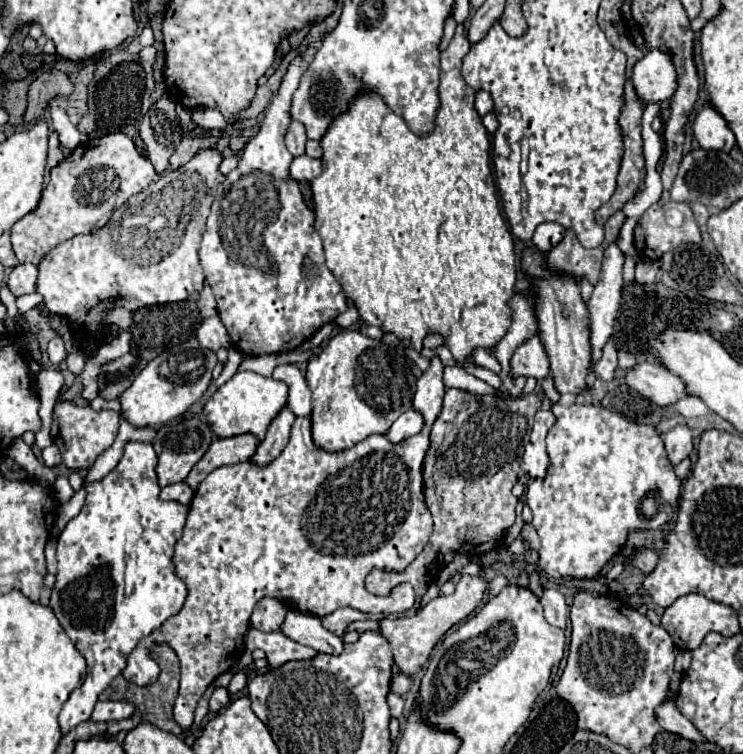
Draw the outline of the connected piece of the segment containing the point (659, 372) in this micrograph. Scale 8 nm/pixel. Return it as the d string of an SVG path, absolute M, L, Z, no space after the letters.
M650 362L634 364L632 368L626 370L624 380L632 390L656 402L658 406L670 406L686 394L684 382L660 364Z

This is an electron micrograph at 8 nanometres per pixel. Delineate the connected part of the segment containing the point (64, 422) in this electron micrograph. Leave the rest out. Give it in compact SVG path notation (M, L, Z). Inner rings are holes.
M62 392L56 400L54 412L52 412L52 426L58 426L58 436L54 438L54 444L62 452L62 462L70 470L86 470L94 464L98 454L102 454L106 448L112 446L116 434L118 434L120 414L114 410L94 410L92 406L76 406L72 400L62 400Z

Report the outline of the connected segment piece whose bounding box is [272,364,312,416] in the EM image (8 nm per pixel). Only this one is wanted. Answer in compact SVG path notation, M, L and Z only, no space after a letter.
M294 364L286 366L276 366L274 374L276 380L282 380L290 388L290 398L288 398L288 408L296 416L310 416L312 408L310 406L310 388L302 376L302 372Z

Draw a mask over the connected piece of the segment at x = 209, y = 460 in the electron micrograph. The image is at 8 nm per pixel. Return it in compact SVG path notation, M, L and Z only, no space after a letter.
M240 434L232 438L216 438L206 454L196 462L196 466L190 470L186 484L196 490L198 484L218 466L228 466L236 462L248 462L248 458L256 452L258 440L252 434Z

